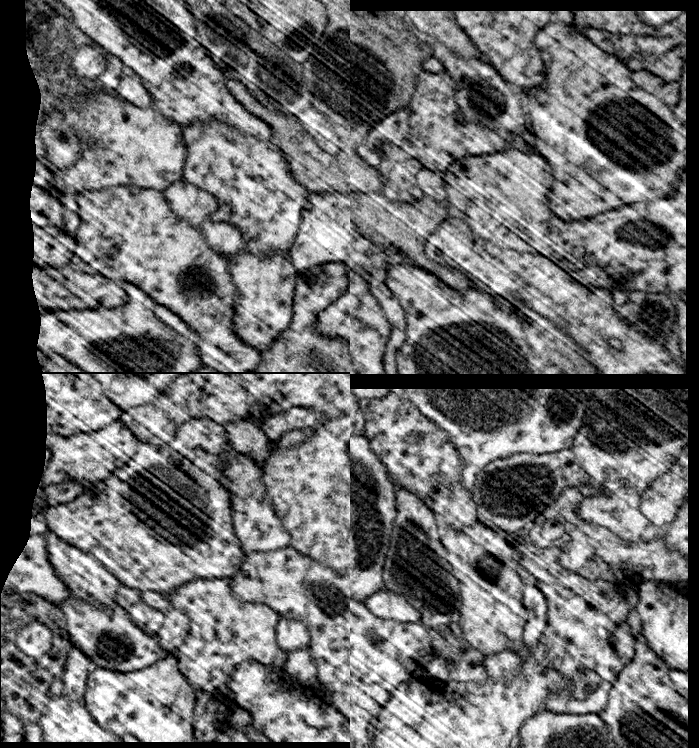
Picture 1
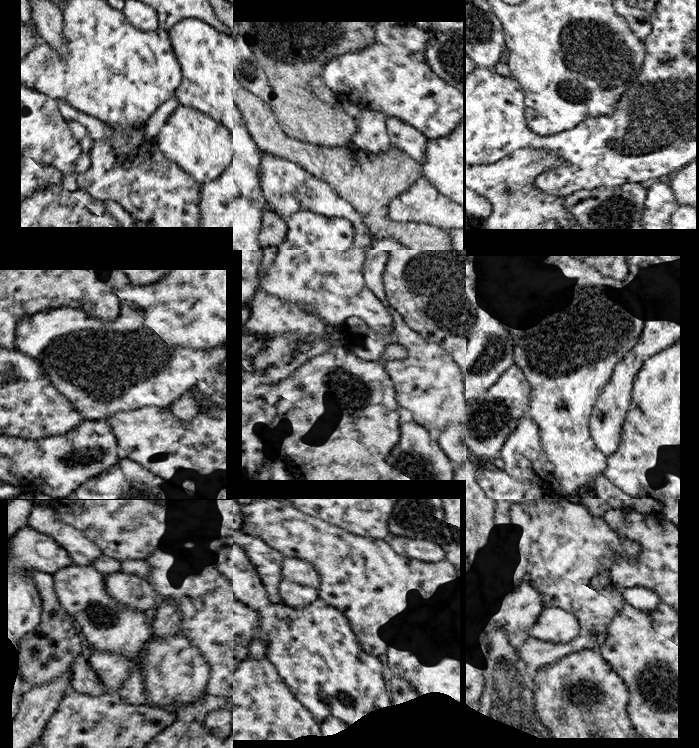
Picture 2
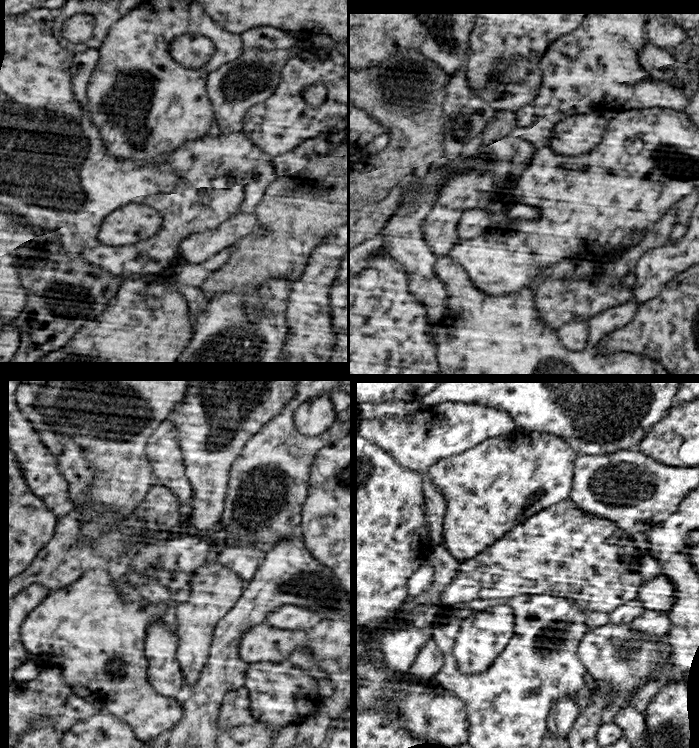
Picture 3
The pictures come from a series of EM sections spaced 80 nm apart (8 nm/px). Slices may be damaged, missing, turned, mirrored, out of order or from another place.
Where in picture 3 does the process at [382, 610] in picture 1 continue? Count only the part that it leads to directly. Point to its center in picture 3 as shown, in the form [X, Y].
[287, 617]

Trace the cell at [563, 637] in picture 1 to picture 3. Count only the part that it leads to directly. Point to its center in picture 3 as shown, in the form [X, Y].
[86, 630]

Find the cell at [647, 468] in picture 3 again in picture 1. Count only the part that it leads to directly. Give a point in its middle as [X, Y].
[84, 459]

